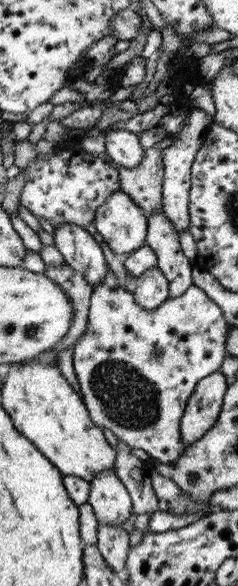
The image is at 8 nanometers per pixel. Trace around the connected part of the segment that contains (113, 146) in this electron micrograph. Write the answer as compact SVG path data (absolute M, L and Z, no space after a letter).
M122 128L110 129L105 136L105 154L120 166L134 168L144 156L144 149L138 143L138 135Z

